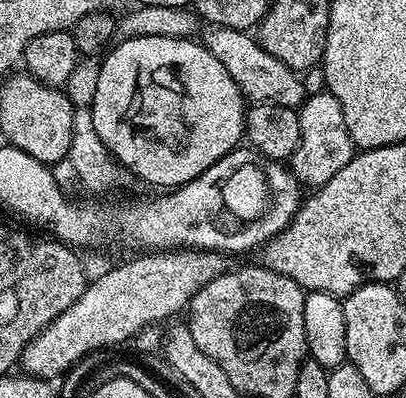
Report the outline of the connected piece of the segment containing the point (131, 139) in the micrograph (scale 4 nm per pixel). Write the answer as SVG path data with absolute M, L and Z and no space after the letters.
M171 36L126 38L118 41L100 59L100 64L99 84L95 84L95 100L91 107L95 120L95 132L99 132L99 140L103 140L103 144L107 144L109 151L133 173L134 179L141 181L142 178L143 181L150 182L153 186L165 186L161 188L185 186L191 180L198 178L203 172L207 172L207 168L211 168L211 164L215 164L220 158L227 156L232 150L236 150L242 145L245 138L247 99L241 93L239 84L235 84L235 80L231 78L231 72L227 72L227 68L223 68L223 64L215 56L211 56L209 49L200 41L192 38L172 38Z

